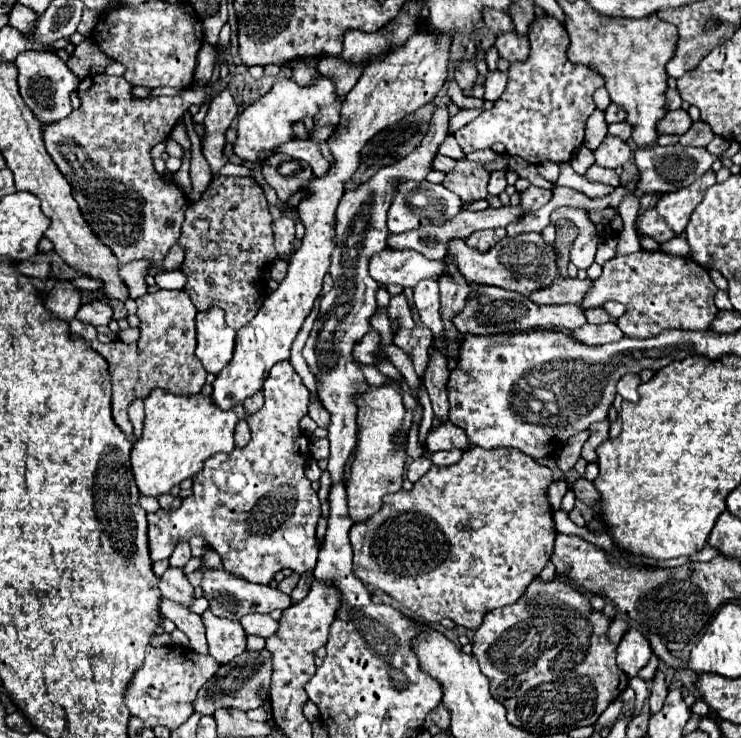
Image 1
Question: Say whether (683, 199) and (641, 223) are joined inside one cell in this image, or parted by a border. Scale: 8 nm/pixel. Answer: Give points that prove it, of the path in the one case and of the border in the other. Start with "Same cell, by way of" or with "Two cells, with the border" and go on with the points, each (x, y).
Two cells, with the border (655, 208), (656, 212), (658, 212), (658, 214), (666, 221), (666, 224), (672, 229), (672, 232), (674, 232), (675, 236)

